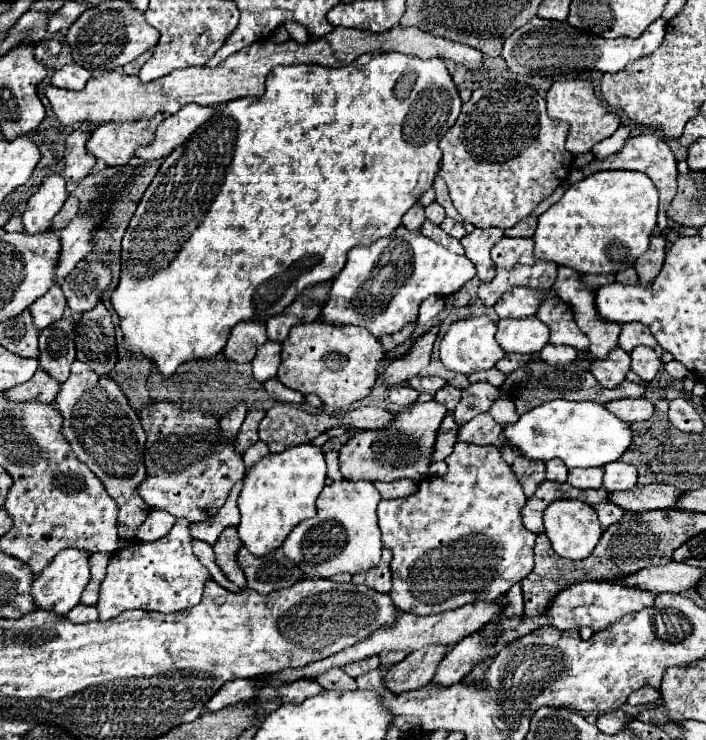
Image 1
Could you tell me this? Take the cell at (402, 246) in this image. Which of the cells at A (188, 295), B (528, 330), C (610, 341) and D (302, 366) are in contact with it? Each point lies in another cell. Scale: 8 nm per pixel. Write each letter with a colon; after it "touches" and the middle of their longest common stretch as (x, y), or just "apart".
A: touches (362, 245)
B: apart
C: apart
D: touches (352, 325)

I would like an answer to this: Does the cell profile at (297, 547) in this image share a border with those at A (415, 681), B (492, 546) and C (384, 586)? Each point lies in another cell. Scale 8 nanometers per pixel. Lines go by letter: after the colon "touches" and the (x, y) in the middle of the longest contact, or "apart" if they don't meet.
A: apart
B: touches (378, 524)
C: touches (378, 562)

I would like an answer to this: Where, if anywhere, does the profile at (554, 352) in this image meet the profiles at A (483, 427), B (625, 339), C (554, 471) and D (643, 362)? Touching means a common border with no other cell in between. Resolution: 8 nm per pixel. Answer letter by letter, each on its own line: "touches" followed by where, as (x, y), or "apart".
A: apart
B: apart
C: apart
D: apart

